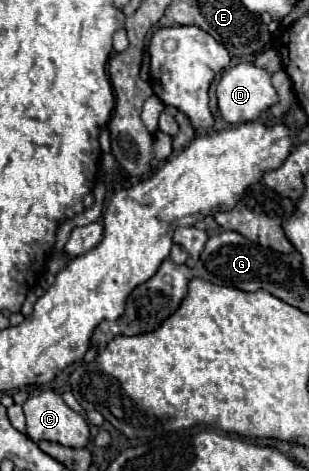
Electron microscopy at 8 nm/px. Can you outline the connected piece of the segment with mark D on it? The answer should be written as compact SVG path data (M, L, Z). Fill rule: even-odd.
M236 64L232 68L226 68L216 86L216 96L218 96L220 114L230 124L258 120L262 112L266 112L270 106L278 102L278 94L270 82L270 74L264 68L258 68L254 64Z

